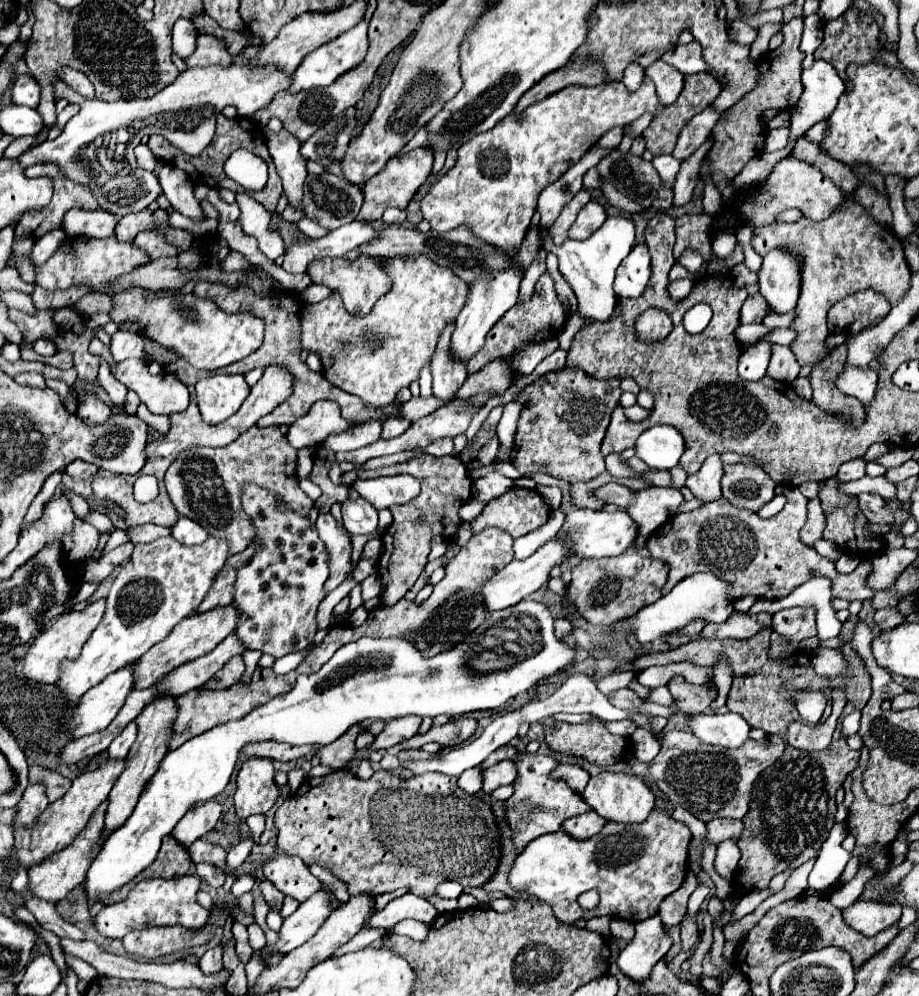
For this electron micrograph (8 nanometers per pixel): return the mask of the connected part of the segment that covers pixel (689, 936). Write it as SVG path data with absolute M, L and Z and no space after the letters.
M684 917L684 921L680 923L682 927L682 949L688 951L694 947L694 943L698 941L698 925L696 925L696 917Z

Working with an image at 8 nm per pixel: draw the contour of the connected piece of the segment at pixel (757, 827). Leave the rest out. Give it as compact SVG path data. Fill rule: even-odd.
M842 643L840 653L846 659L846 677L848 681L848 702L838 721L830 745L822 751L800 751L786 747L780 761L766 769L754 783L750 809L744 815L744 833L740 837L742 857L738 861L738 871L732 881L734 897L750 891L762 891L768 887L770 879L782 871L796 869L802 863L816 859L822 843L828 839L830 829L834 827L836 815L836 789L842 785L844 777L858 763L860 753L852 751L842 737L841 721L854 709L862 709L870 695L872 683L870 675L860 659L860 655L848 645Z

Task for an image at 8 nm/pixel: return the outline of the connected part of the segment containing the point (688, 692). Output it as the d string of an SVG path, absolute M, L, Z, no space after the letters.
M682 675L672 677L668 687L670 687L670 693L676 697L674 709L686 717L696 715L696 713L704 713L718 695L708 689L708 683L706 685L692 685Z

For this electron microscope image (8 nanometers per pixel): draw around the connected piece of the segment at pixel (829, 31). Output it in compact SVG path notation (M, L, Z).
M852 7L852 9L848 9L842 17L838 17L836 21L824 23L824 25L826 25L824 41L822 41L822 45L816 49L814 57L832 63L834 69L838 71L838 75L840 75L842 79L844 79L844 71L846 71L846 67L848 67L850 63L854 63L854 65L870 63L872 57L880 51L880 47L878 47L880 29L878 29L874 17L872 17L870 13L862 13L862 11L858 11L856 7Z

